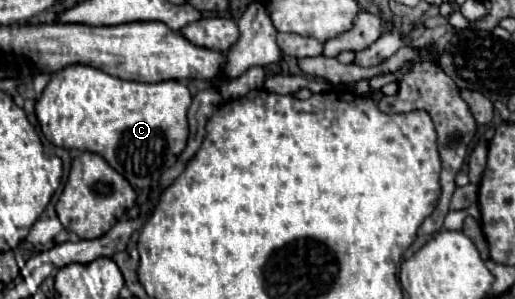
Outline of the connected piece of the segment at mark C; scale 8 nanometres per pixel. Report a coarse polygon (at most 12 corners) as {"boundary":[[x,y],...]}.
{"boundary":[[73,64],[35,112],[149,190],[187,146],[187,86]]}

